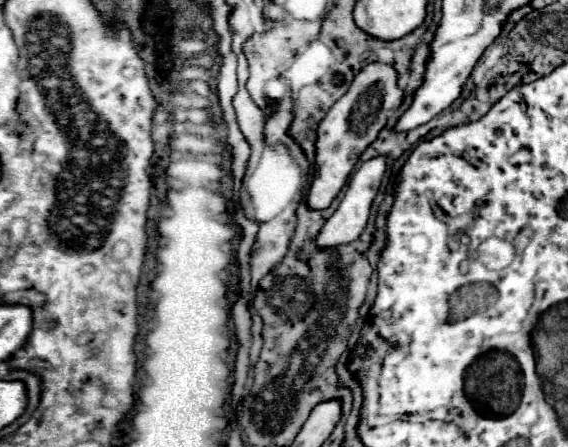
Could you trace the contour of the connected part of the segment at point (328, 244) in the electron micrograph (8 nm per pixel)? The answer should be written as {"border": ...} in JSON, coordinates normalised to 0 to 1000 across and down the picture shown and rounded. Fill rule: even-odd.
{"border":[[[660,351],[660,356],[650,356],[643,360],[632,383],[618,396],[614,405],[614,423],[607,427],[607,441],[604,450],[597,454],[593,472],[576,490],[576,499],[565,508],[555,544],[558,544],[558,557],[586,557],[586,553],[597,553],[597,548],[614,548],[621,544],[643,512],[646,503],[646,490],[650,490],[650,468],[653,468],[653,454],[664,436],[664,423],[671,414],[671,396],[678,387],[678,351]]]}

